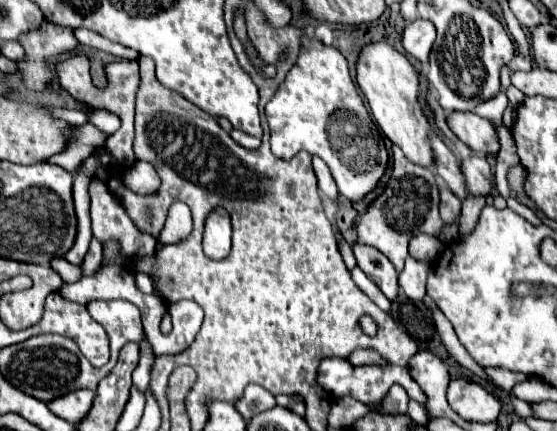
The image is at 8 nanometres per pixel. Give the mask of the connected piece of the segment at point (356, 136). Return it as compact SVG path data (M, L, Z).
M310 37L310 49L302 47L298 63L290 69L274 99L268 101L266 117L272 131L272 153L280 159L292 159L304 149L320 157L330 167L340 195L352 203L372 193L386 173L384 139L350 79L346 59L338 49L322 45L314 37Z

